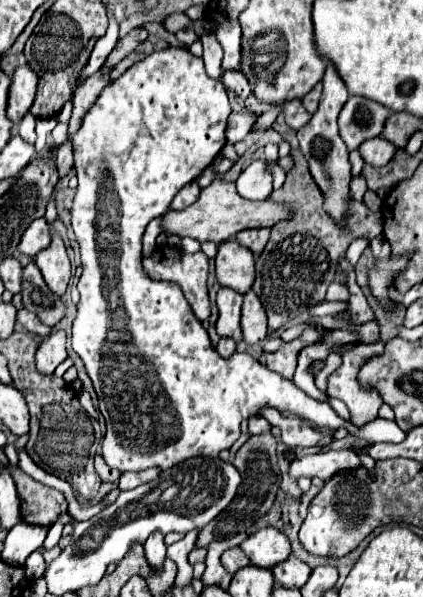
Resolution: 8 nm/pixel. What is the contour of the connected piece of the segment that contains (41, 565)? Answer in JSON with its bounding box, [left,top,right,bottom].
[26,549,46,579]

